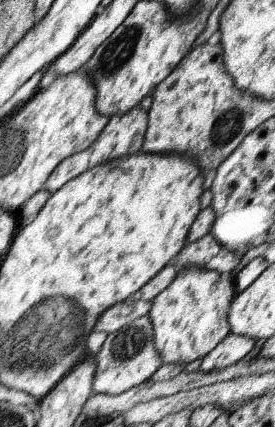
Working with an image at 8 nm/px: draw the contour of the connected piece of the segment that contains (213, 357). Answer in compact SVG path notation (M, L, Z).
M230 332L207 356L204 356L199 369L212 371L227 368L245 358L255 343L254 338Z

